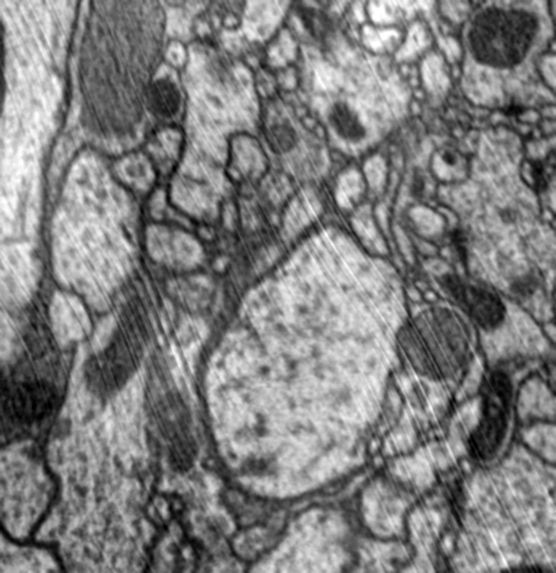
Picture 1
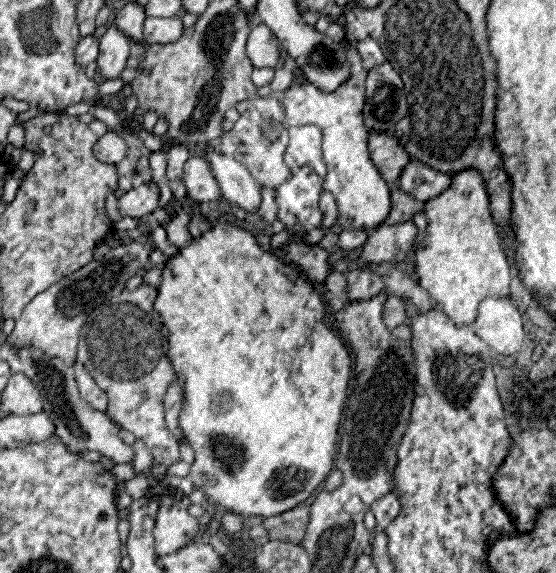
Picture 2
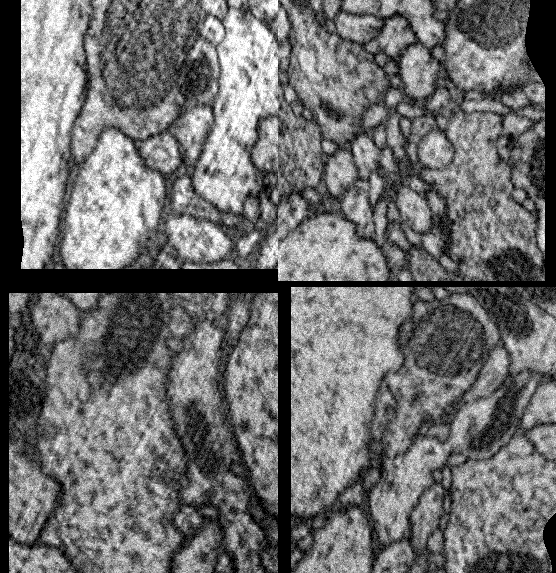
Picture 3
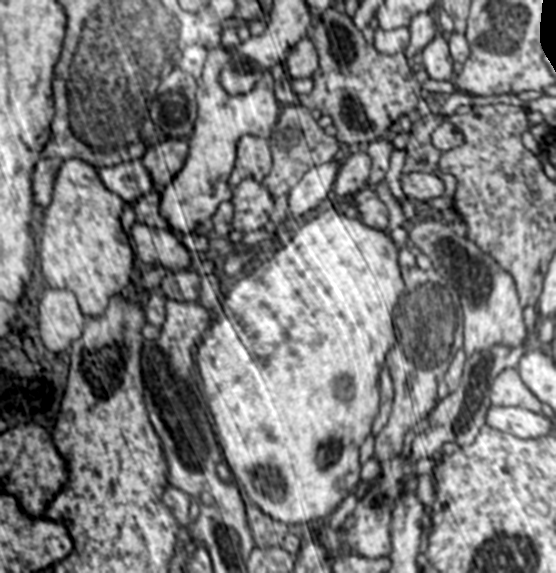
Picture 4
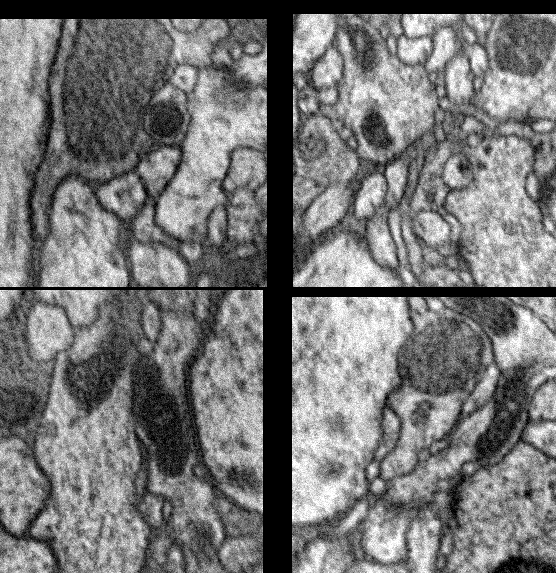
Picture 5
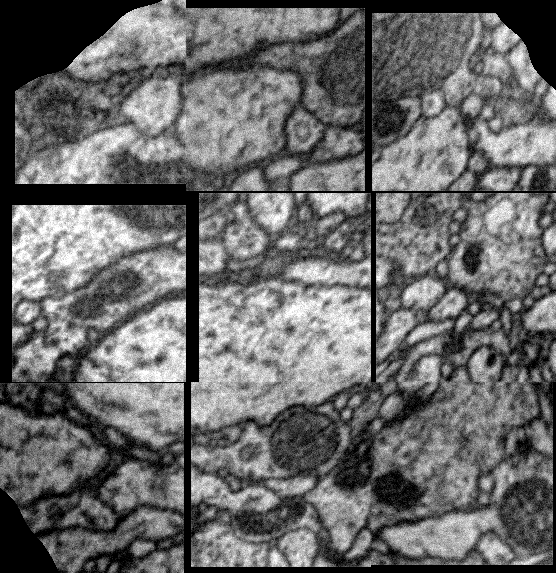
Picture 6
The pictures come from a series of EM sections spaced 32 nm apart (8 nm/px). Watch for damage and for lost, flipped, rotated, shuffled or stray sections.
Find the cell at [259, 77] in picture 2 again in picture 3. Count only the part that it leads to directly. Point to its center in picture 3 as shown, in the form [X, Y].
[281, 57]

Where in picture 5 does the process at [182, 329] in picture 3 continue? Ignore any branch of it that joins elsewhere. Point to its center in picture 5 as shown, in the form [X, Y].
[151, 320]

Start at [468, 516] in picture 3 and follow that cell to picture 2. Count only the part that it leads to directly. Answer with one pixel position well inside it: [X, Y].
[51, 519]

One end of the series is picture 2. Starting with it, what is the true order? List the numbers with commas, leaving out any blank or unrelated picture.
2, 4, 5, 1, 6, 3

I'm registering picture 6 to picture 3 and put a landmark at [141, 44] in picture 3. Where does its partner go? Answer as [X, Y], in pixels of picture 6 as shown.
[387, 57]

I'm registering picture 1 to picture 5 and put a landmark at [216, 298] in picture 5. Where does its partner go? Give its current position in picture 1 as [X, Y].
[234, 294]

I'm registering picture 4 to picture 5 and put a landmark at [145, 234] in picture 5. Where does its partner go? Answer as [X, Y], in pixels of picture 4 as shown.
[150, 221]

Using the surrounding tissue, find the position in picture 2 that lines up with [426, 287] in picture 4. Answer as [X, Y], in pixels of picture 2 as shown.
[127, 307]

